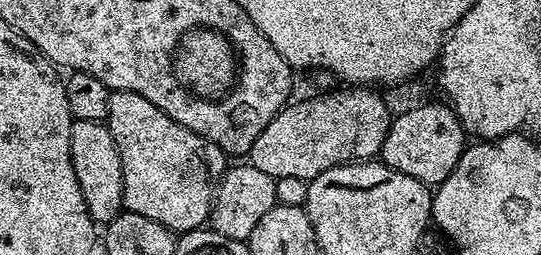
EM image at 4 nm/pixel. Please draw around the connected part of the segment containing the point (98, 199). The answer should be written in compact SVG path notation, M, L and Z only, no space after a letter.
M73 121L71 166L75 166L75 178L79 178L79 190L83 190L94 224L110 224L123 211L123 162L119 158L115 138L111 138L108 123Z

